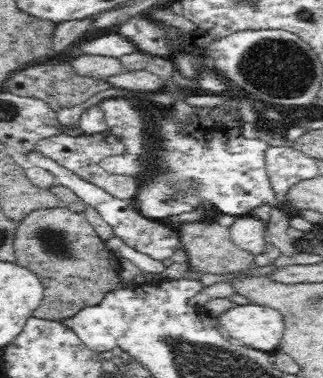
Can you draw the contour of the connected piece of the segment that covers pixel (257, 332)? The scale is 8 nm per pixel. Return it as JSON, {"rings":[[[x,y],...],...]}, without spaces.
{"rings":[[[258,304],[232,307],[218,317],[218,327],[231,339],[260,352],[277,350],[286,325],[277,308]]]}

